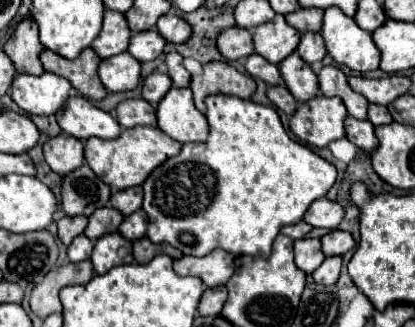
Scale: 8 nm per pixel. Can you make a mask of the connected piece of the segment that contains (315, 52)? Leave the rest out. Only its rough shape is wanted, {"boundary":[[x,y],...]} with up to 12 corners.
{"boundary":[[302,34],[296,52],[308,64],[326,56],[322,34]]}

